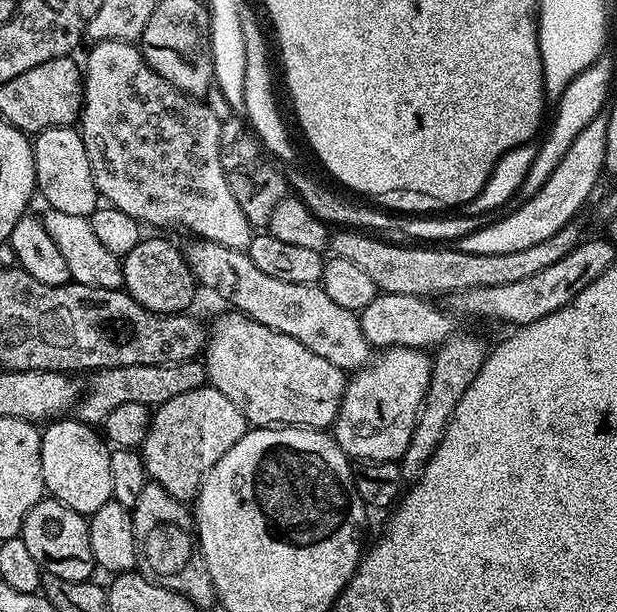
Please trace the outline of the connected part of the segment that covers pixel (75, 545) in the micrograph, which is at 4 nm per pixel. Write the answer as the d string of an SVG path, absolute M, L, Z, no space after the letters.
M45 496L30 512L26 512L24 523L18 535L26 544L26 549L40 566L44 574L53 574L62 580L86 582L97 573L94 552L90 552L90 528L88 518L66 508L57 498Z

